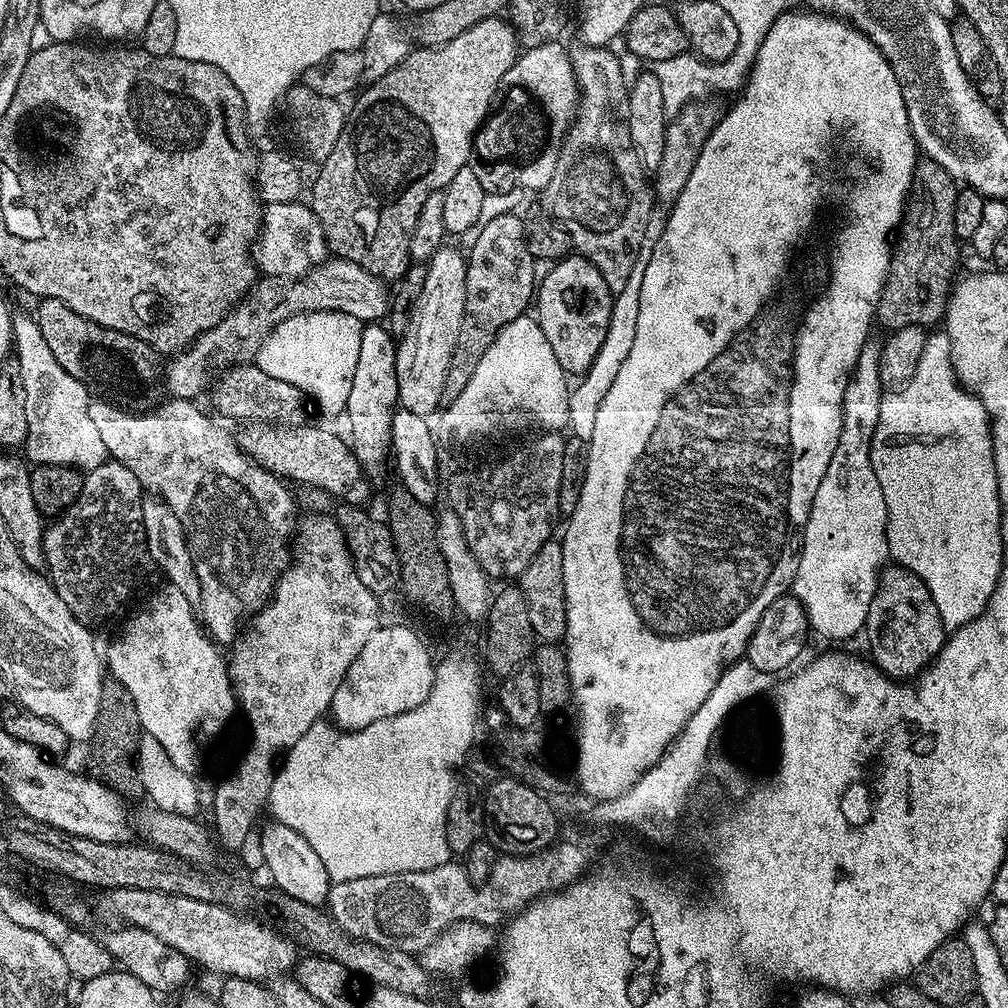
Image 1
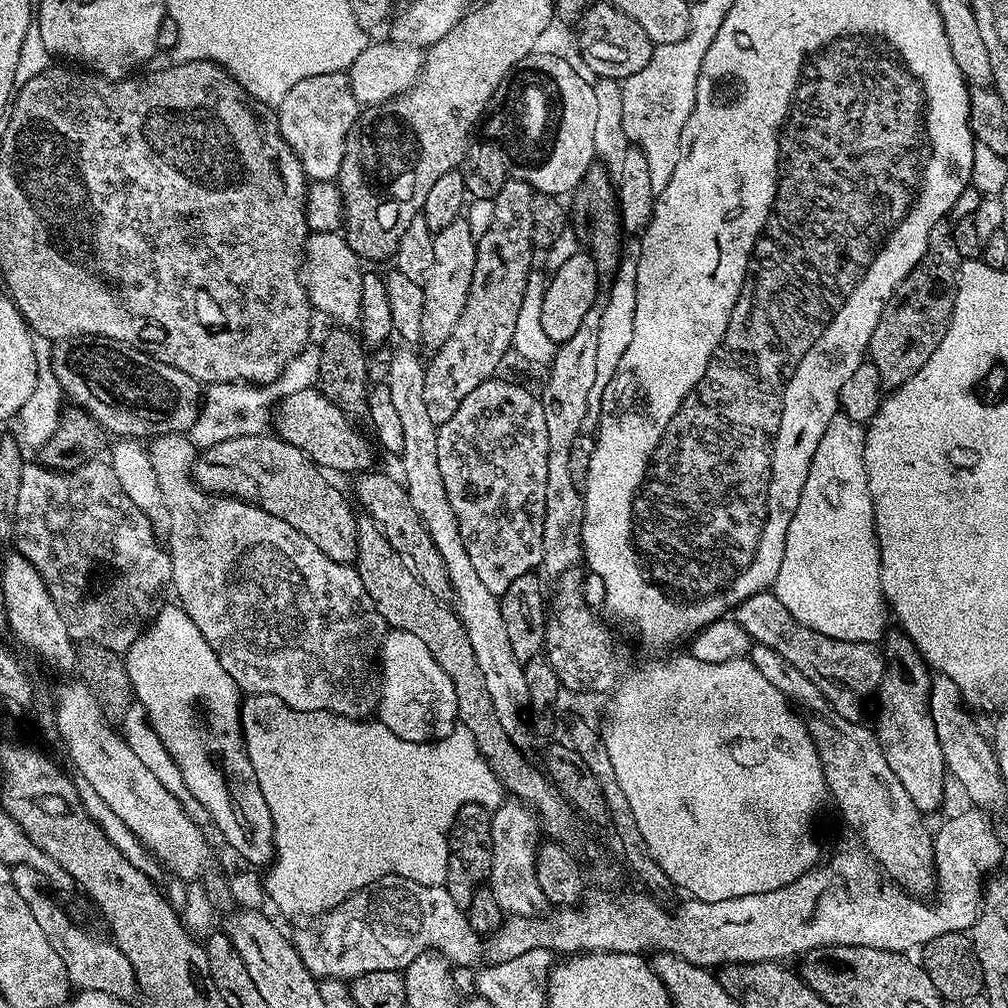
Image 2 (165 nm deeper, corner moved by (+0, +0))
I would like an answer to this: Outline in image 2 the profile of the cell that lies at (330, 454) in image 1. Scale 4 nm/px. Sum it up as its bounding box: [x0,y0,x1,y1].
[356,470,452,598]

